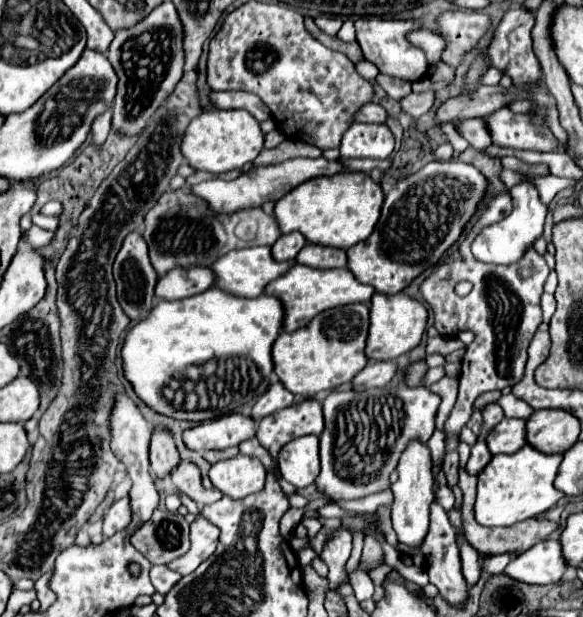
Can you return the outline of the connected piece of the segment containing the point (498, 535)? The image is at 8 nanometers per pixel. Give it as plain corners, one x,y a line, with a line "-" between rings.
459,469
459,487
463,491
463,527
465,527
465,537
467,541
481,553
487,553
487,555
499,555
499,553
507,553
507,551
525,551
529,547
533,547
535,543
539,541
545,541
555,529
557,529
557,523
549,521
549,519
527,519
527,523
517,523
517,525
511,525
511,527
495,527
495,529
489,529
489,527
481,527
475,523
473,519
473,503
475,503
475,485
477,485
477,477
475,475
467,475
465,469

